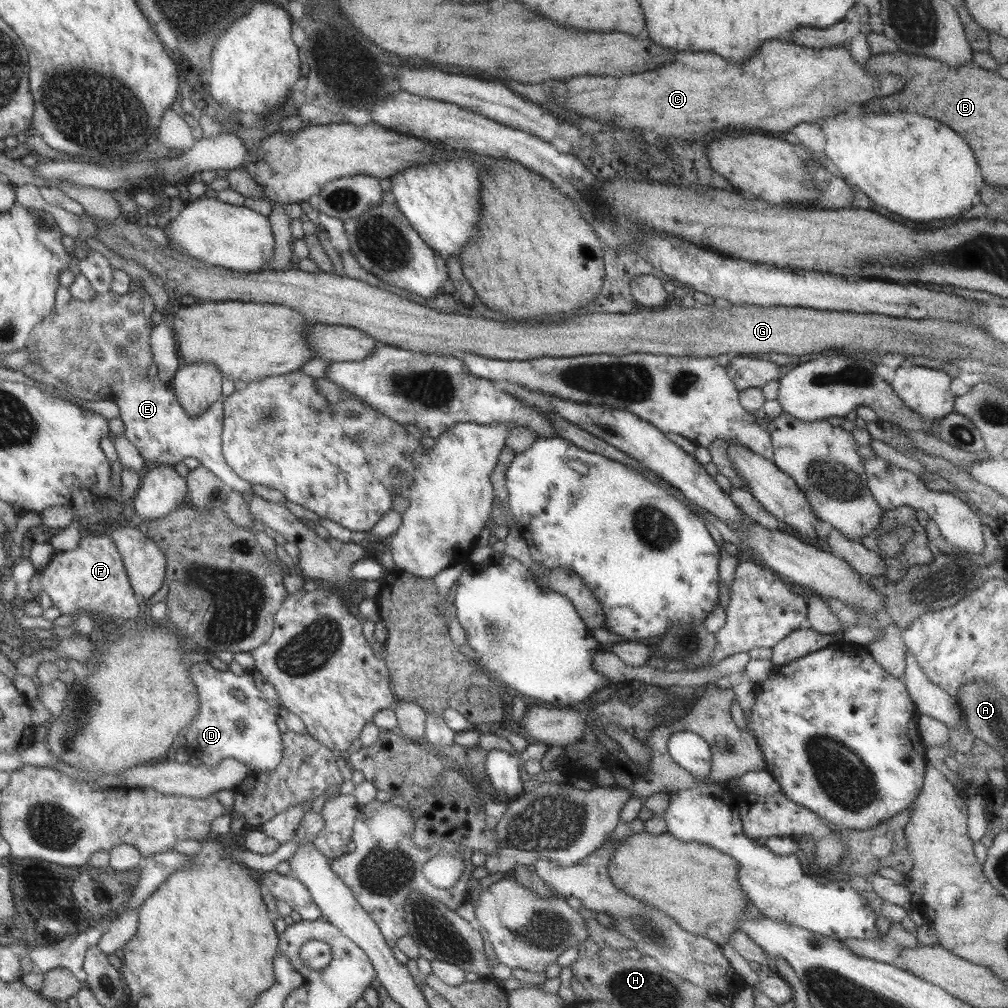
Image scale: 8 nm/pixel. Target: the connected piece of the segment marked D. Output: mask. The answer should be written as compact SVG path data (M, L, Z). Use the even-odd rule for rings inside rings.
M199 661L189 667L191 683L195 685L195 692L197 694L197 701L199 701L199 708L195 718L185 727L184 750L189 756L197 757L201 760L203 765L211 767L223 758L232 758L243 765L249 767L249 772L269 772L279 764L283 754L283 744L281 740L281 732L275 725L275 720L279 716L281 708L280 700L277 692L272 684L267 683L264 679L254 672L245 671L241 676L235 676L229 669L226 671L219 671L207 661ZM231 690L241 690L245 699L239 701ZM235 722L243 722L243 729L239 729Z

